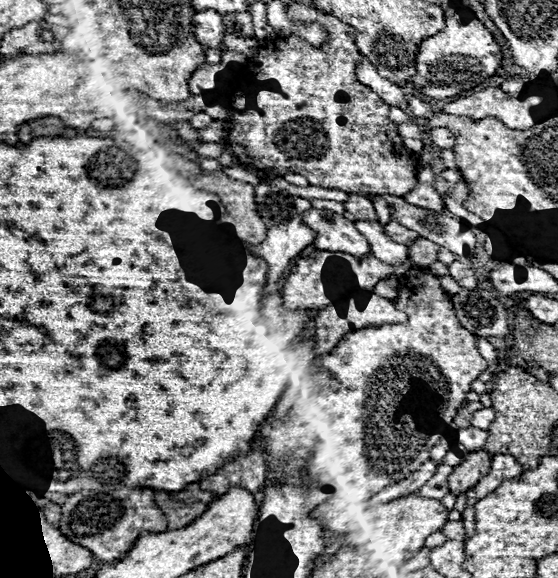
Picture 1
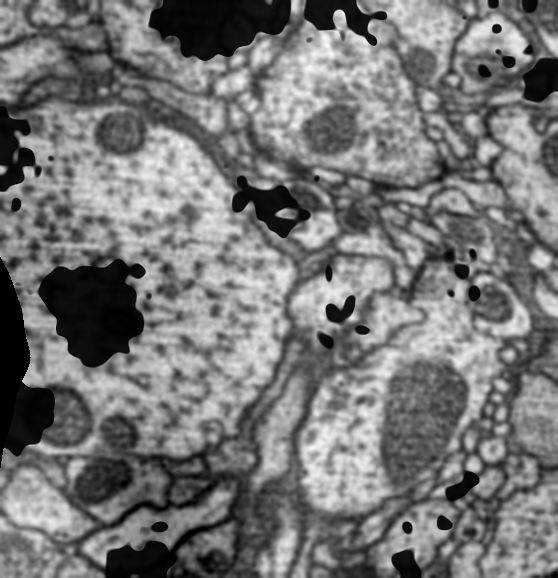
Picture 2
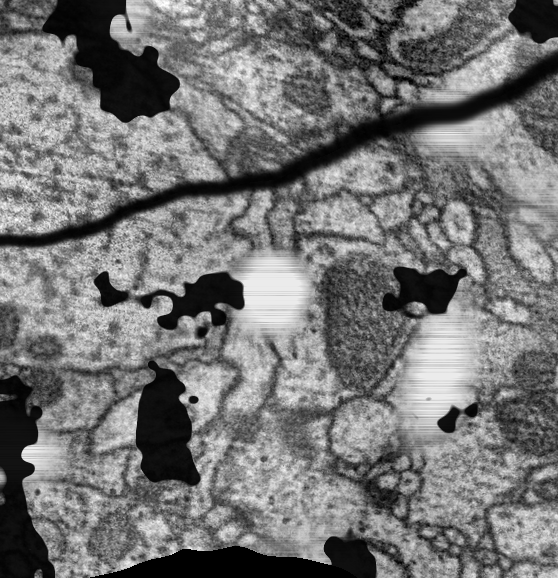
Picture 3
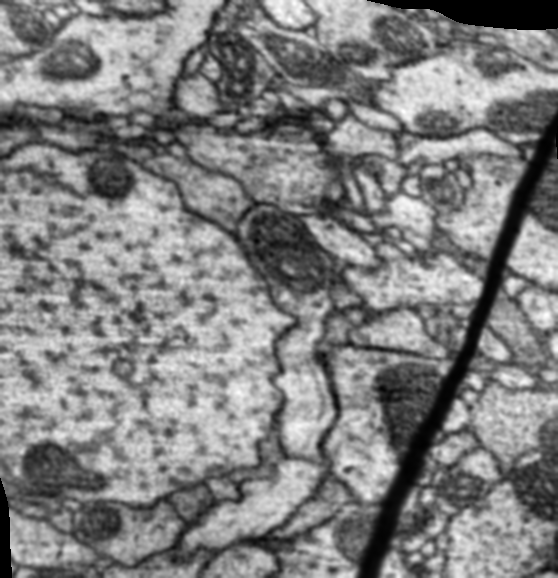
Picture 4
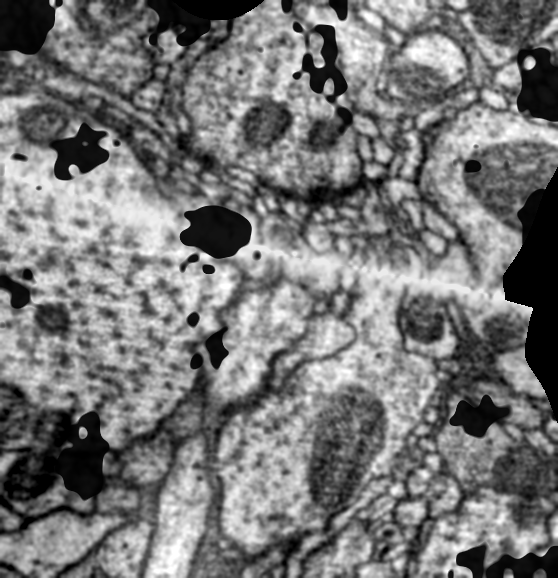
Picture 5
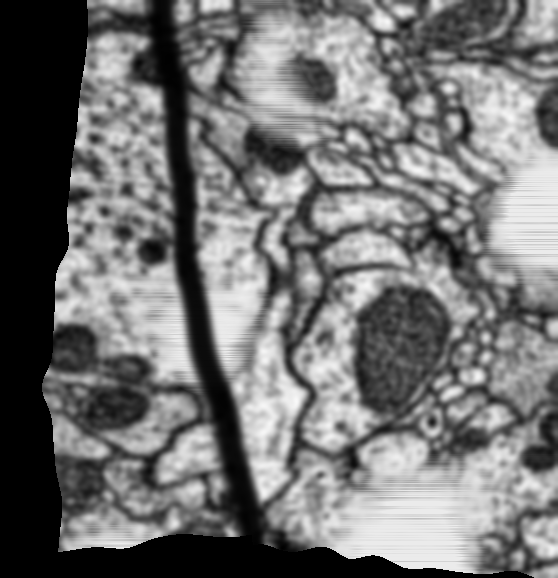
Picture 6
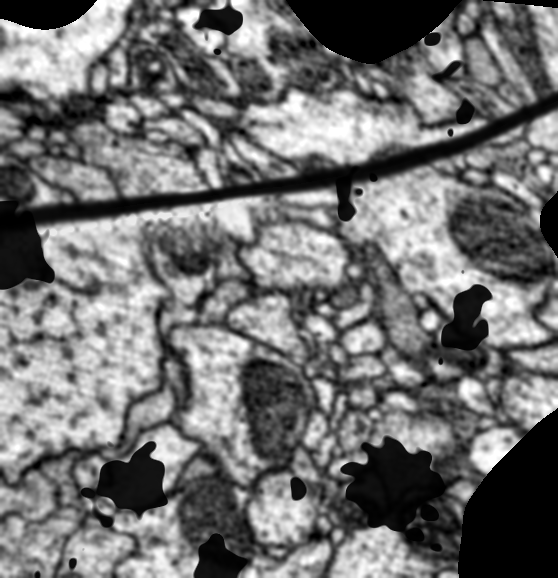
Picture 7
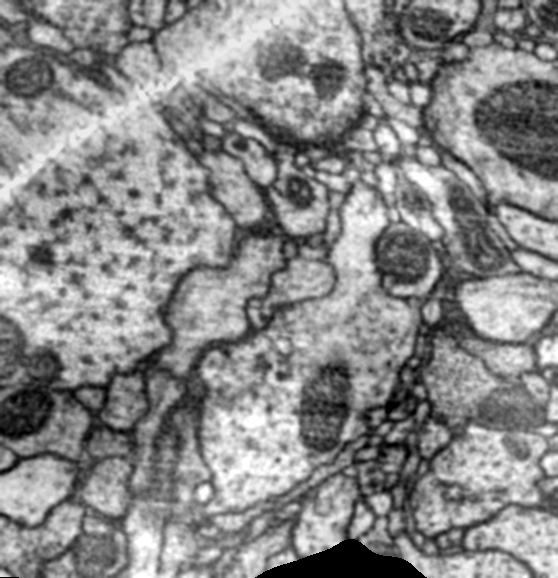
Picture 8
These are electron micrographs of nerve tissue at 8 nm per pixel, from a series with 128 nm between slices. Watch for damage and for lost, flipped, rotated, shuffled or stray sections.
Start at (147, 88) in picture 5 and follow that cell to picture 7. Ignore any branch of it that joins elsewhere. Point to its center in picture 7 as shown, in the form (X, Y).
(121, 72)

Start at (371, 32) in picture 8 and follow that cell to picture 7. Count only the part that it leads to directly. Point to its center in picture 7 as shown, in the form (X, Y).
(268, 52)

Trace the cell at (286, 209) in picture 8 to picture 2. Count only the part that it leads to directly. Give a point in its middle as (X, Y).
(367, 240)

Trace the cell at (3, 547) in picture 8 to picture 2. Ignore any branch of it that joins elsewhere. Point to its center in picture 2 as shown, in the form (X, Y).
(79, 577)

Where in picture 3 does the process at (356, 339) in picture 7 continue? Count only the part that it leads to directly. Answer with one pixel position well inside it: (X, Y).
(459, 219)

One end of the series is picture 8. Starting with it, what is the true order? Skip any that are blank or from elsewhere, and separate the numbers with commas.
8, 5, 2, 1, 6, 3, 4, 7

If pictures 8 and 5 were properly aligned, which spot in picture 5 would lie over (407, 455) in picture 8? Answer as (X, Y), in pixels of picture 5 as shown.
(418, 520)

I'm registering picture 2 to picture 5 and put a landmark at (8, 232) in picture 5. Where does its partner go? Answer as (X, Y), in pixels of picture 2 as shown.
(70, 234)

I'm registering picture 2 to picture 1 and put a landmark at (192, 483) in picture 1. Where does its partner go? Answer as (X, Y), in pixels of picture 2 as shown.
(195, 453)

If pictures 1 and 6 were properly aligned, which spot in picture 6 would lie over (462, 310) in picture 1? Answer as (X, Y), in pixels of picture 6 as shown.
(474, 258)

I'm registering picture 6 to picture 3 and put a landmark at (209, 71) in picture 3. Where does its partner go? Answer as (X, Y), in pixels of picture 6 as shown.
(202, 72)

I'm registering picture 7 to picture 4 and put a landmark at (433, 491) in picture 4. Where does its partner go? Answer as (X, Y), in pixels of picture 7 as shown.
(334, 516)

